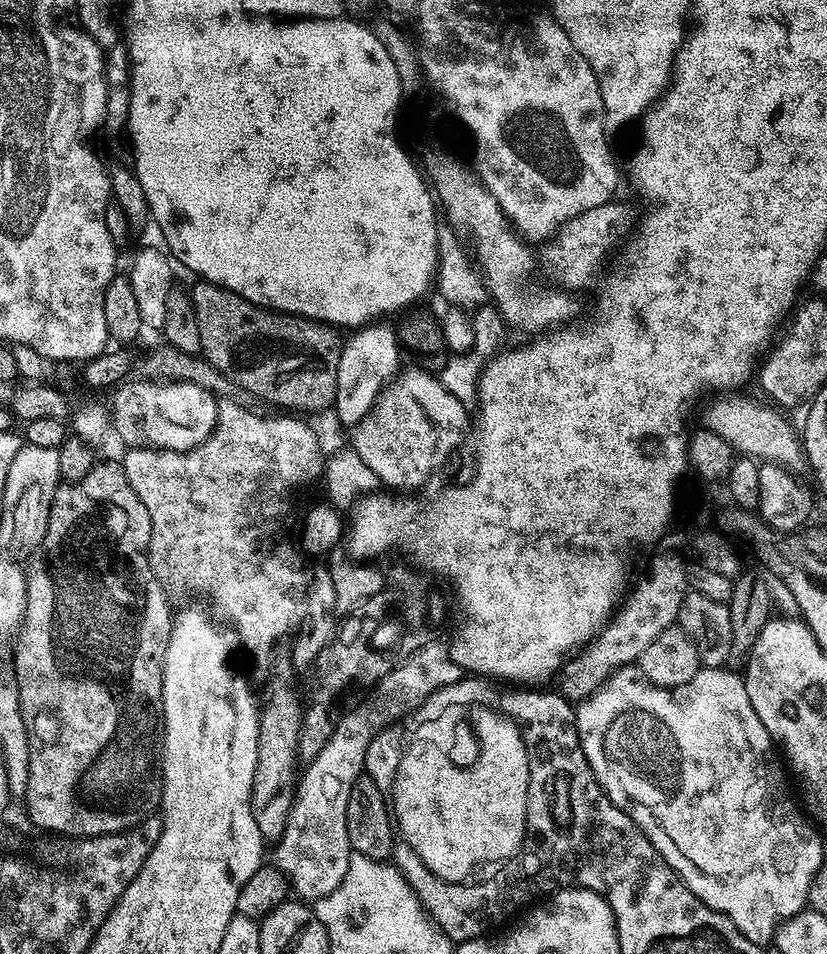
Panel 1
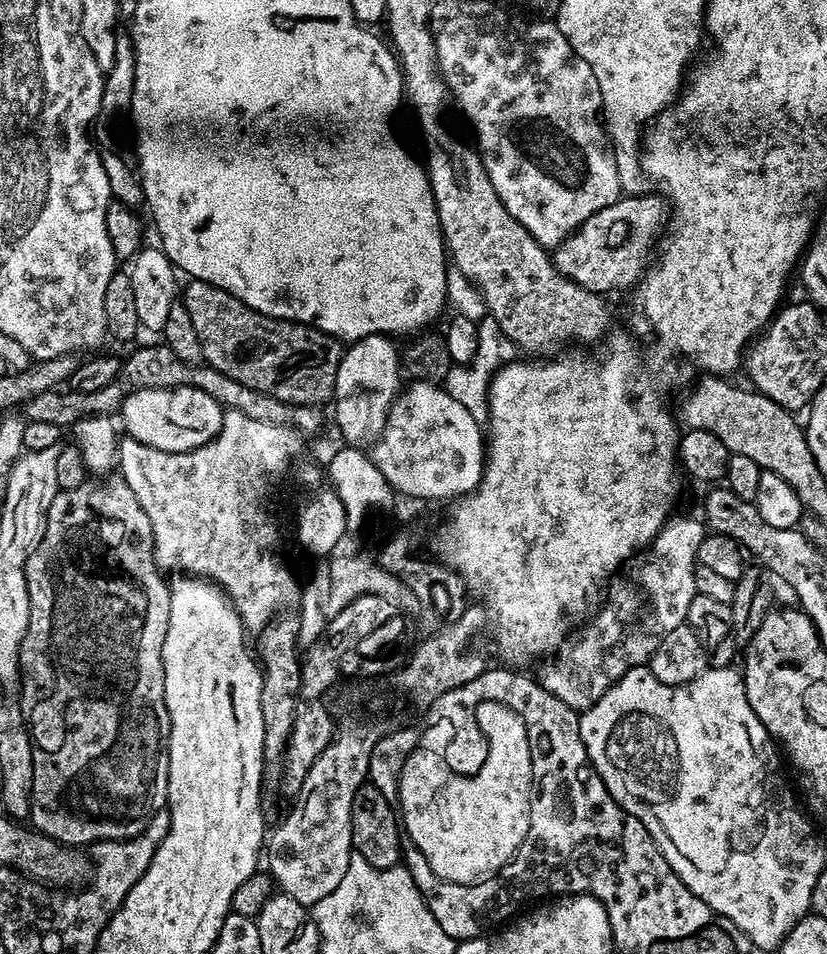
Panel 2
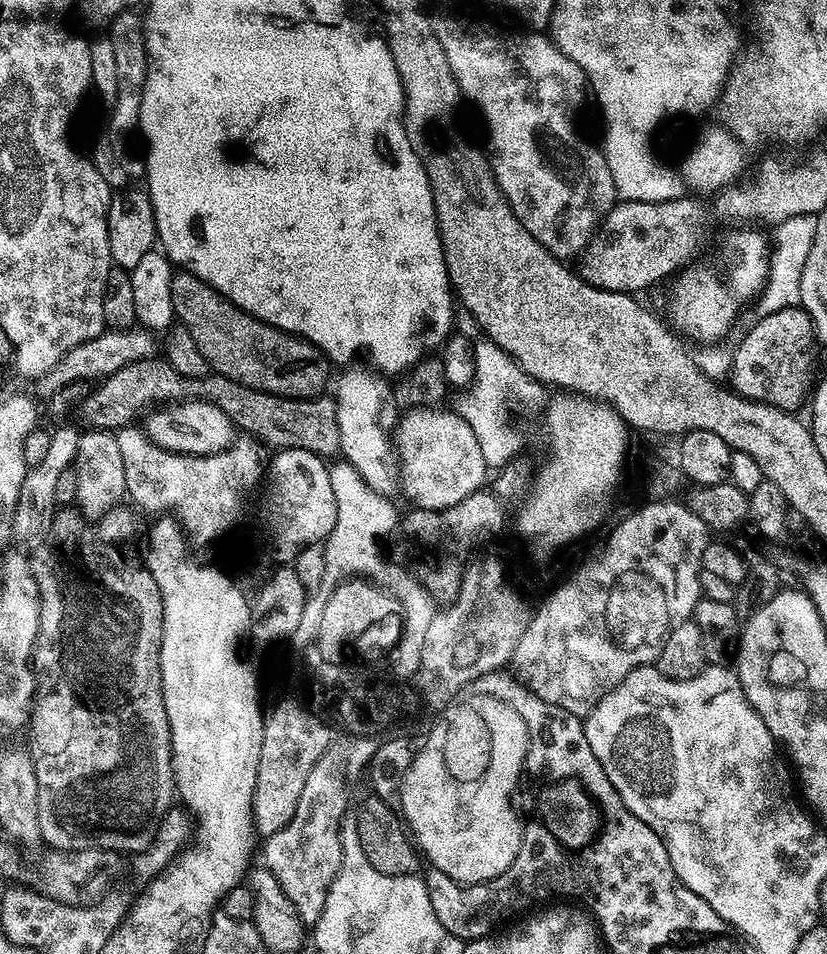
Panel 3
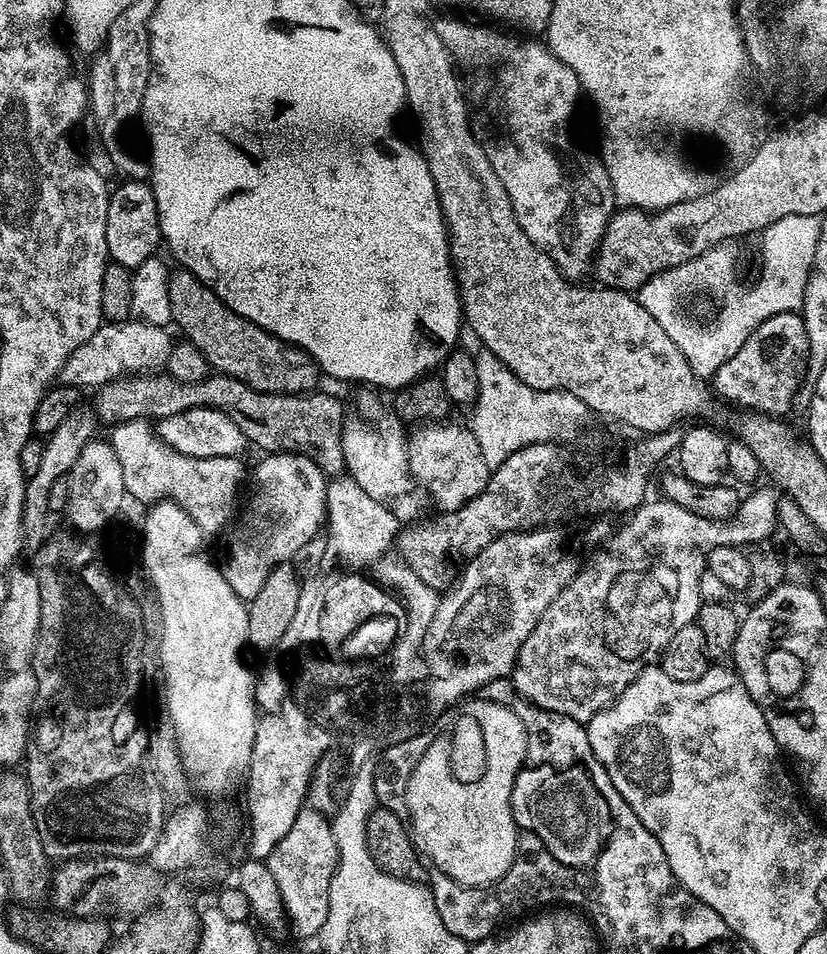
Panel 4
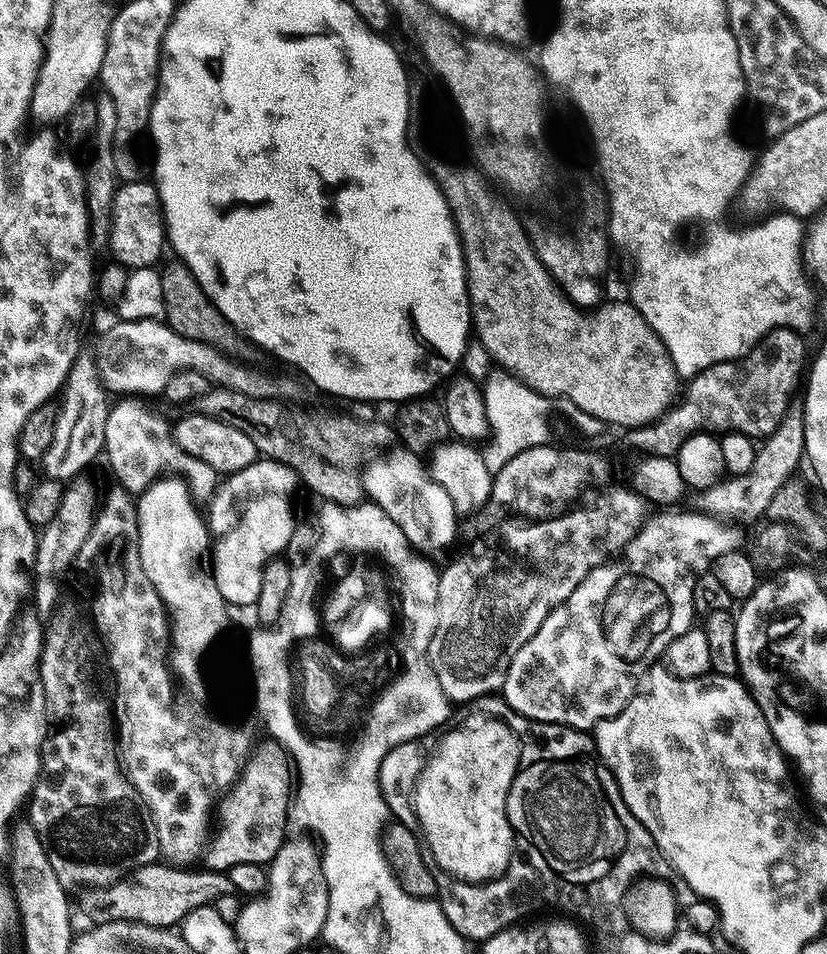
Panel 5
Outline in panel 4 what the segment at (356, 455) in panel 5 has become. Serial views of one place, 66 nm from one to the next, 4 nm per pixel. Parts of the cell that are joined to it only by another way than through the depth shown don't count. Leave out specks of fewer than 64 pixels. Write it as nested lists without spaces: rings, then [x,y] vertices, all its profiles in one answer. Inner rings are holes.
[[[137,374],[121,376],[95,389],[96,406],[94,416],[98,421],[115,426],[127,420],[149,420],[159,422],[170,414],[180,414],[195,408],[218,410],[242,430],[249,445],[265,448],[265,453],[298,452],[310,458],[326,474],[345,471],[342,440],[346,419],[344,408],[336,396],[323,396],[320,390],[311,394],[289,394],[286,392],[259,392],[238,378],[209,374],[202,382],[182,384],[167,374]]]

